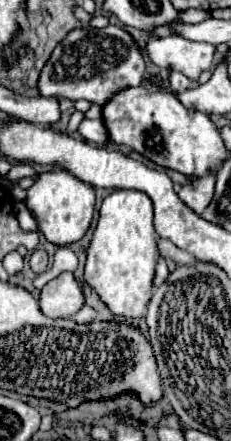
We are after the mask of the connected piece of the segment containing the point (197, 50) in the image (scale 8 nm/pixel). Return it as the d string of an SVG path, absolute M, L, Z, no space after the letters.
M150 35L146 41L146 55L158 67L180 71L190 79L198 79L198 75L210 69L214 45L196 43L184 37L158 37Z

